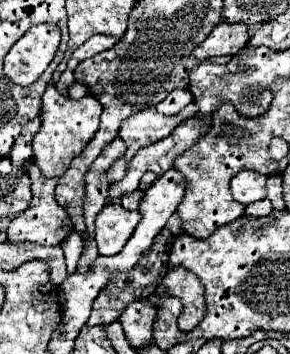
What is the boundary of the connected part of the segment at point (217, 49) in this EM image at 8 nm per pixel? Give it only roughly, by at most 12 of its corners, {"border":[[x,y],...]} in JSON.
{"border":[[223,22],[193,48],[193,58],[233,56],[247,44],[245,24]]}

